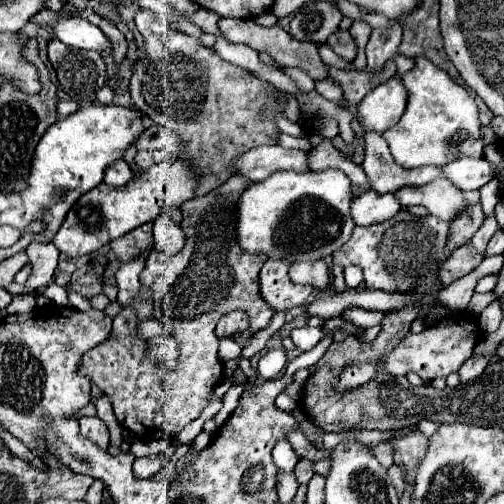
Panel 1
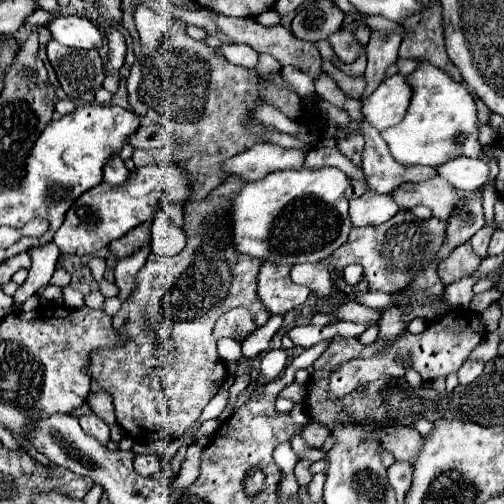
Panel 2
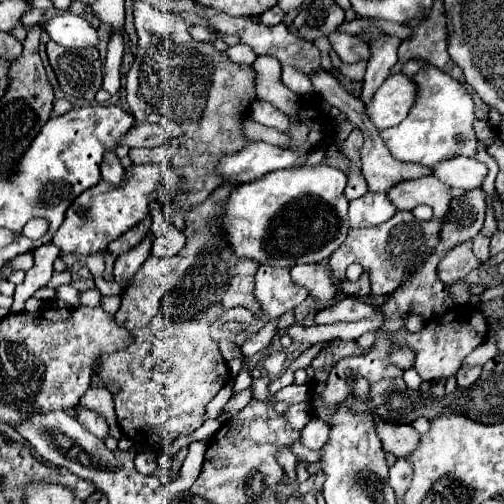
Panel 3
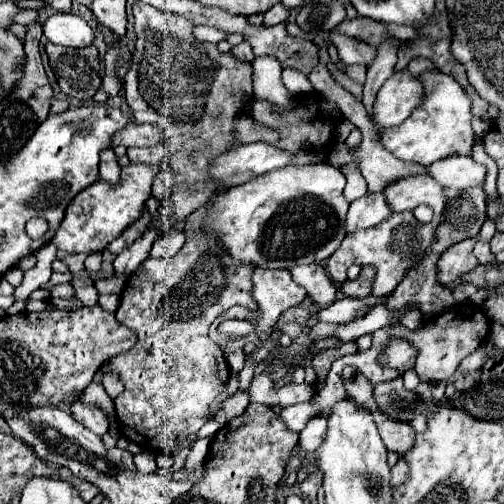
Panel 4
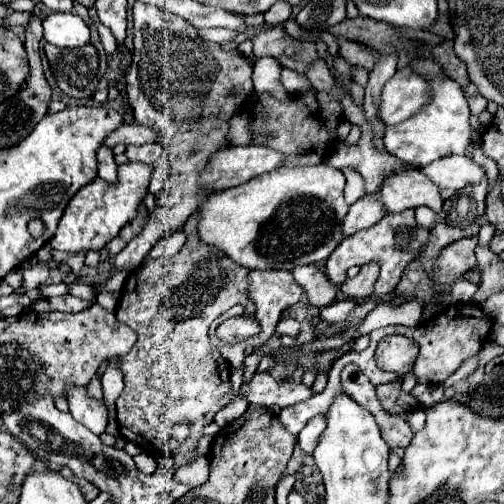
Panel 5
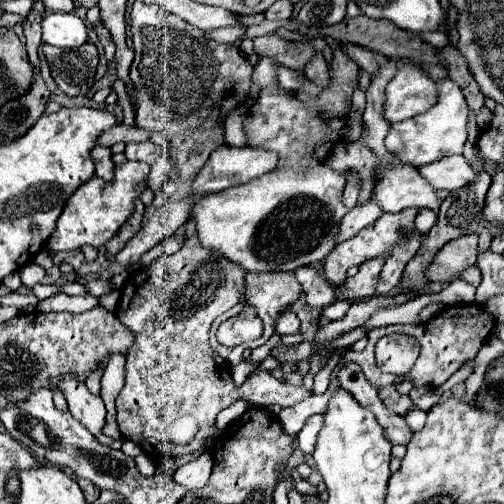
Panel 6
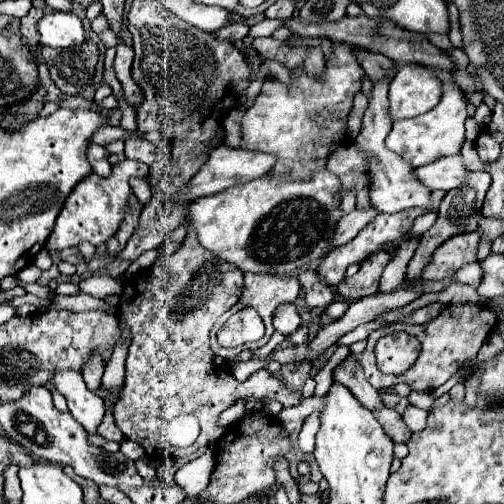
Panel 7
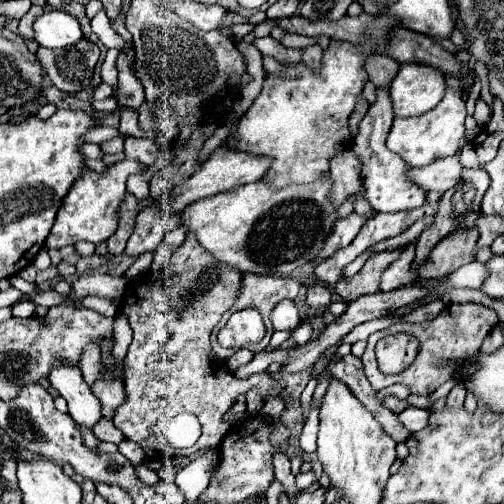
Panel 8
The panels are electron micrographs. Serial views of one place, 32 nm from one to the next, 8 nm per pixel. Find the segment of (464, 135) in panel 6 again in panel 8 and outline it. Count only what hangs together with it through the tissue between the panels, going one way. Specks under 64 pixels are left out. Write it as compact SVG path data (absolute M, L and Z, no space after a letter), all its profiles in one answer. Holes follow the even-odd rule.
M446 86L446 94L434 110L416 118L394 120L386 146L410 166L426 166L438 158L452 156L460 150L460 142L464 138L464 118L466 118L466 102L462 100L462 94Z

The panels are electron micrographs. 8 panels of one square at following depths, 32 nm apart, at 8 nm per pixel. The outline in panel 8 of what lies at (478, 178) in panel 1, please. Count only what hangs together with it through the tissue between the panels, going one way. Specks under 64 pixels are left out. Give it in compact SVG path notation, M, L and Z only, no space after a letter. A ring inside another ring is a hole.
M448 156L422 168L410 168L408 176L424 190L446 192L448 188L454 188L456 184L460 184L460 172L462 172L460 158Z

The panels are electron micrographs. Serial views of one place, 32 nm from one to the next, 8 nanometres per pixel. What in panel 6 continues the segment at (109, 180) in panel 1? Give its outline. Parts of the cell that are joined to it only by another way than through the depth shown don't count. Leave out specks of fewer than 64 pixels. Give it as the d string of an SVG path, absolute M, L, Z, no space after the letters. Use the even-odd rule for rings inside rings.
M104 146L94 148L92 158L94 158L94 164L96 164L96 176L100 176L102 180L112 180L116 166L112 162L110 148L104 148Z

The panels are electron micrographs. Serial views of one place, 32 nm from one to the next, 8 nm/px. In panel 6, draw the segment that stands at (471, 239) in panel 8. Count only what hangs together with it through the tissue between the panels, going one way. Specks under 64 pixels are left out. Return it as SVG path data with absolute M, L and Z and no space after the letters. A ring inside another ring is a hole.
M462 236L452 242L448 242L432 260L432 266L426 272L426 278L432 282L450 284L454 278L462 274L468 266L476 264L476 248L478 248L478 236Z

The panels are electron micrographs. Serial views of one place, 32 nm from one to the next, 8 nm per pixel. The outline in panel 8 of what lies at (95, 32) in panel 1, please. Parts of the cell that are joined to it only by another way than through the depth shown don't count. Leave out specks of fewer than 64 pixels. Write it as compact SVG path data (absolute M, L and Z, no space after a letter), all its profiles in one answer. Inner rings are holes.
M52 10L42 14L34 22L34 32L36 32L36 42L46 48L74 46L84 38L78 18L62 10Z

